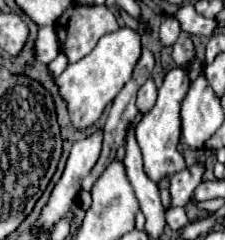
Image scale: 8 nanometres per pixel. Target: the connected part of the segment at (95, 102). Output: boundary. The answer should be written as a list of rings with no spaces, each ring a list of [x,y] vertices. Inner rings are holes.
[[[121,27],[119,31],[101,37],[89,55],[85,55],[77,63],[71,63],[55,79],[59,87],[59,95],[67,105],[67,113],[75,129],[83,131],[87,127],[93,127],[99,121],[105,107],[115,99],[115,95],[131,79],[135,61],[139,61],[139,53],[141,53],[139,33],[129,27]]]

